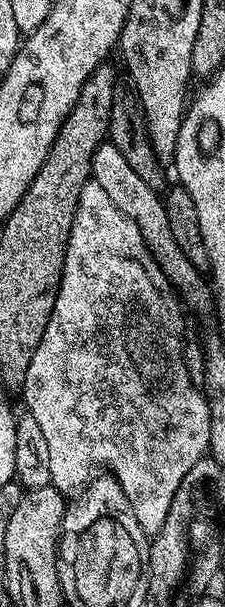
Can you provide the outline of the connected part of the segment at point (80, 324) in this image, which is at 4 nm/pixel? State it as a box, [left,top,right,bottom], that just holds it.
[21,180,209,536]

